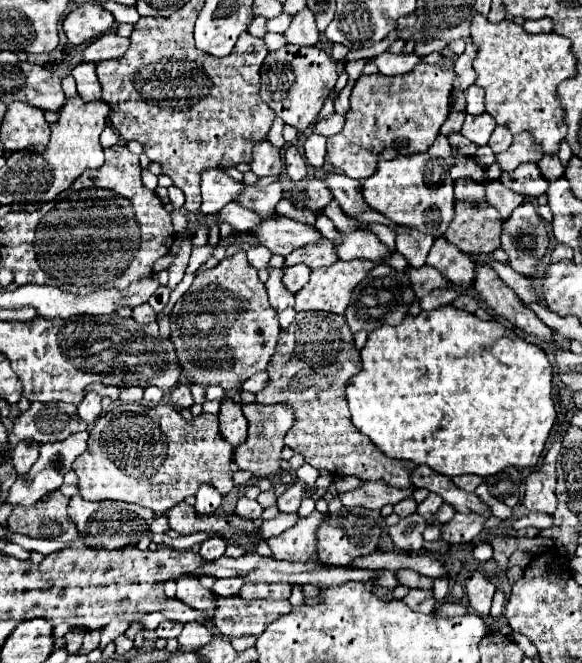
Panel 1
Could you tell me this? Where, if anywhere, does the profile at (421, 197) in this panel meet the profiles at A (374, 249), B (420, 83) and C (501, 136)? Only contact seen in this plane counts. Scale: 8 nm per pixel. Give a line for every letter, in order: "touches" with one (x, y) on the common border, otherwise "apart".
A: apart
B: touches (391, 158)
C: apart

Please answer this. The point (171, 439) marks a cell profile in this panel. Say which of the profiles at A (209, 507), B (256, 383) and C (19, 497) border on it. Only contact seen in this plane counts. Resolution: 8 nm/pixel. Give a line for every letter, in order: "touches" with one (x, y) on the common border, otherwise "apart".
A: touches (211, 485)
B: apart
C: touches (81, 453)

